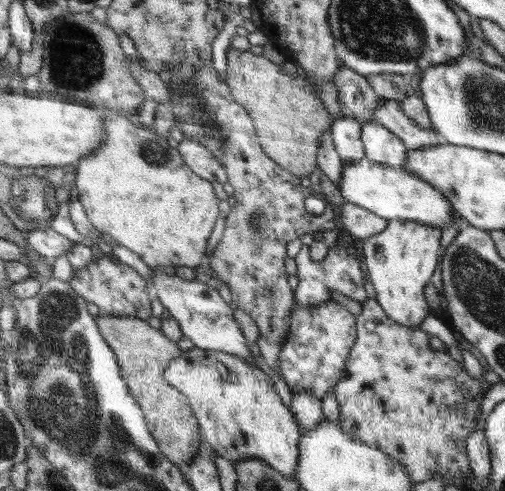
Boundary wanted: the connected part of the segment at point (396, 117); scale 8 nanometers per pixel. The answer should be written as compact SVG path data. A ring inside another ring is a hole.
M381 99L379 109L375 109L373 113L373 121L390 128L396 136L403 140L408 149L427 149L427 147L445 143L440 134L434 130L419 127L409 117L406 117L397 100Z

